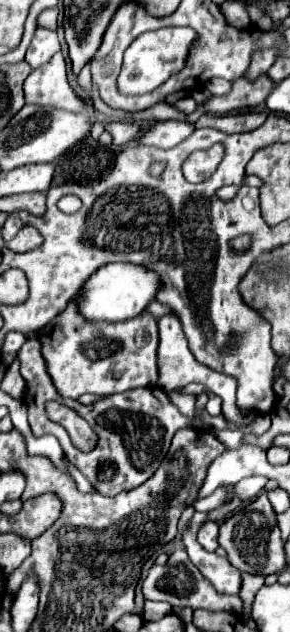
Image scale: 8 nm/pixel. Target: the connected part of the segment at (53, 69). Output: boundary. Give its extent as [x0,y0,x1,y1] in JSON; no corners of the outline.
[25,51,91,113]

